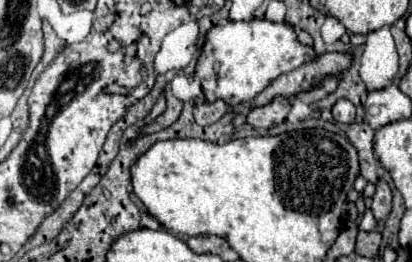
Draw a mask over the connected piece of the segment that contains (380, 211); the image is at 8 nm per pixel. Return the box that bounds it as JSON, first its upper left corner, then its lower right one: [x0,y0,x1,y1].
[372,180,392,220]

